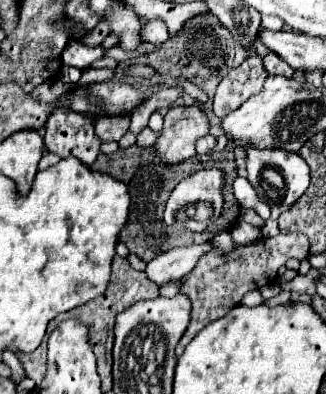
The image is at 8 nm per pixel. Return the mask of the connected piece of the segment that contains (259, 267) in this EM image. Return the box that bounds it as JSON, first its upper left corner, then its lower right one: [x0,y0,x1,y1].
[175,230,309,356]

